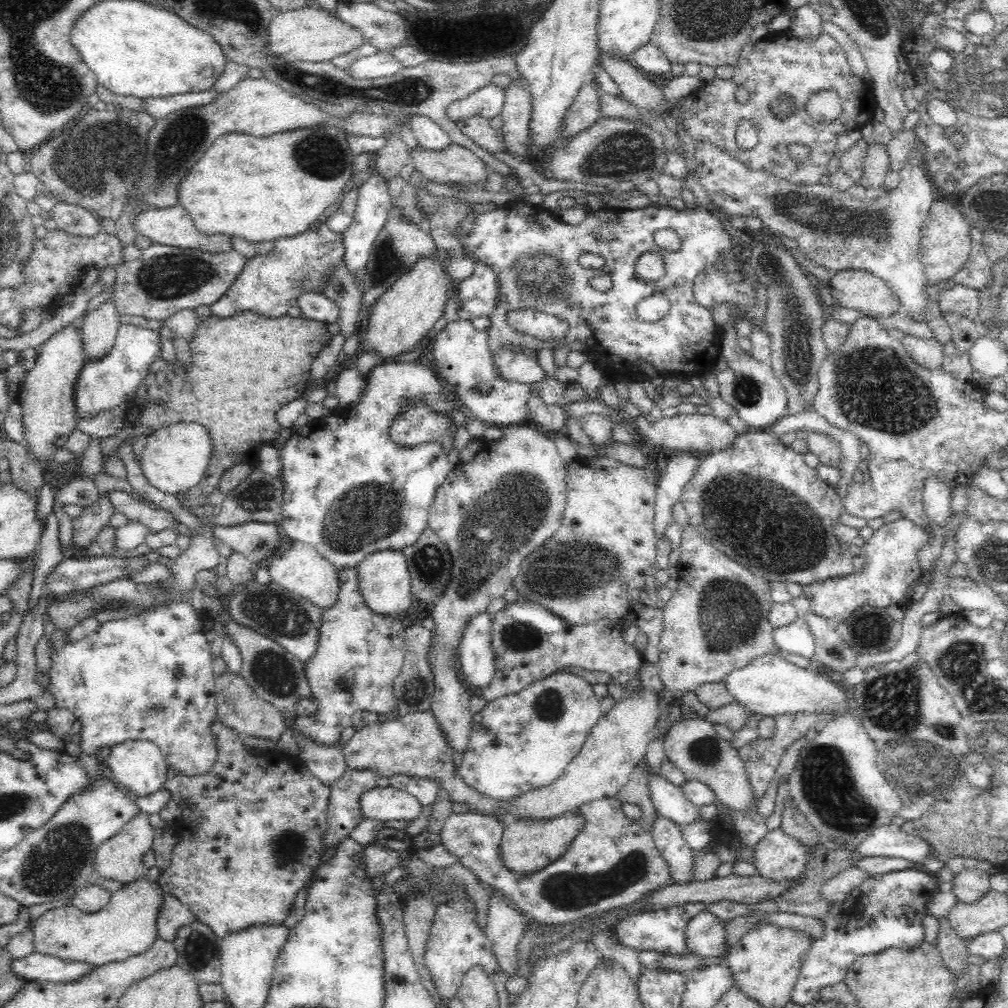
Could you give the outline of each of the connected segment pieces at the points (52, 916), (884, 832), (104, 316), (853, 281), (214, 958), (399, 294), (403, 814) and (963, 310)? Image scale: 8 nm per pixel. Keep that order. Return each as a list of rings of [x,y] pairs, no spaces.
[[[146,877],[127,884],[123,889],[114,891],[105,907],[98,912],[84,912],[70,903],[47,910],[35,920],[32,931],[34,933],[34,951],[48,956],[54,956],[70,962],[84,962],[94,966],[102,966],[114,960],[126,960],[128,956],[142,954],[152,946],[156,940],[156,914],[162,906],[164,891],[158,881],[151,882]]]
[[[894,823],[876,828],[854,851],[863,857],[901,858],[915,863],[922,862],[926,856],[930,856],[929,844],[926,841],[906,834]]]
[[[111,297],[102,300],[96,309],[88,310],[84,314],[81,337],[86,351],[86,361],[98,361],[106,356],[115,343],[121,316]]]
[[[869,270],[835,271],[828,285],[830,293],[843,307],[855,308],[867,317],[888,316],[901,311],[899,298],[888,283]]]
[[[199,920],[188,926],[180,926],[173,940],[177,965],[192,973],[199,983],[219,983],[222,941],[223,938]]]
[[[444,252],[436,254],[436,256],[420,256],[420,258],[410,266],[410,270],[402,274],[370,308],[367,329],[362,339],[363,343],[370,350],[374,350],[376,355],[382,357],[382,360],[392,359],[393,356],[410,352],[412,348],[420,342],[422,336],[429,338],[426,335],[427,332],[432,330],[434,323],[444,314],[447,298],[446,294],[448,294],[447,286],[450,280],[444,269],[446,264],[443,262],[443,256]]]
[[[391,785],[374,787],[360,794],[360,813],[362,819],[372,820],[414,820],[420,816],[422,805],[418,799]]]
[[[956,283],[951,288],[940,290],[938,304],[942,314],[955,312],[960,316],[974,319],[979,311],[979,298],[979,290]]]

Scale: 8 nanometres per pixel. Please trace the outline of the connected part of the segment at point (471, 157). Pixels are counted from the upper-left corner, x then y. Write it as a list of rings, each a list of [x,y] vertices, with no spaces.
[[[452,143],[438,151],[428,150],[420,144],[409,150],[411,166],[420,170],[433,182],[456,182],[474,186],[486,180],[490,168],[469,149]]]

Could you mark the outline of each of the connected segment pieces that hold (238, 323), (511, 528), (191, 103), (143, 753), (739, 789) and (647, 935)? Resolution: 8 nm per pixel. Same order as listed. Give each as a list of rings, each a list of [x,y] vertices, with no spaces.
[[[238,310],[230,318],[211,314],[200,319],[189,340],[193,367],[184,368],[176,359],[138,385],[134,404],[140,416],[132,424],[134,430],[100,439],[102,471],[108,459],[119,458],[120,445],[133,444],[134,439],[171,424],[198,423],[206,427],[212,439],[212,454],[198,484],[177,497],[188,510],[209,504],[208,496],[218,488],[220,476],[230,466],[242,460],[256,462],[259,448],[272,443],[281,429],[276,412],[306,391],[311,365],[330,337],[325,322],[307,316],[266,318],[251,310]]]
[[[531,422],[504,425],[502,436],[498,440],[484,440],[474,460],[451,466],[446,480],[438,486],[434,500],[428,508],[427,526],[446,543],[452,558],[446,590],[436,603],[429,605],[432,609],[430,618],[435,625],[435,630],[431,631],[431,644],[426,656],[435,682],[431,710],[446,735],[447,742],[456,752],[463,752],[468,746],[473,729],[473,714],[469,710],[472,692],[465,689],[456,673],[463,631],[474,616],[487,610],[492,600],[505,596],[520,574],[522,562],[560,528],[567,501],[566,473],[567,466],[557,451],[552,434]]]
[[[206,90],[194,93],[178,94],[166,97],[142,98],[143,111],[150,114],[156,121],[175,112],[189,107],[198,107],[210,104],[217,97],[214,90]]]
[[[132,739],[111,747],[107,764],[110,770],[112,770],[114,778],[116,778],[122,786],[126,786],[130,792],[134,792],[137,799],[162,789],[162,784],[164,784],[164,780],[167,779],[166,770],[168,770],[169,767],[166,765],[164,755],[156,744],[149,740]]]
[[[685,718],[672,724],[664,734],[663,747],[667,760],[673,762],[686,778],[695,778],[707,784],[713,790],[715,800],[740,812],[748,810],[750,804],[754,804],[748,772],[742,759],[738,757],[738,749],[720,738],[708,719]]]
[[[684,902],[682,904],[658,910],[643,910],[642,912],[628,915],[616,923],[613,931],[618,935],[618,940],[624,946],[634,947],[634,950],[656,950],[656,952],[672,954],[691,954],[686,947],[684,928],[699,912],[707,911],[708,902]]]

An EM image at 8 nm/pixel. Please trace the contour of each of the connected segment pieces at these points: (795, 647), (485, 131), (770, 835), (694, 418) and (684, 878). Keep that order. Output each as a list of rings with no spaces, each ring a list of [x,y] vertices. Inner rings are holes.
[[[800,616],[794,623],[775,629],[773,640],[778,650],[787,653],[794,652],[809,659],[812,659],[815,654],[813,632],[809,629],[808,623]]]
[[[473,115],[469,118],[464,118],[456,121],[457,126],[470,138],[475,145],[480,146],[488,153],[505,151],[505,142],[502,134],[494,131],[494,128],[489,124],[490,119],[482,115]]]
[[[781,827],[768,830],[754,847],[750,863],[756,875],[780,882],[800,877],[807,865],[807,850],[796,838],[782,832]]]
[[[677,413],[674,416],[662,415],[656,421],[649,421],[644,415],[634,418],[639,437],[655,448],[687,450],[688,452],[710,452],[728,448],[738,435],[727,421],[720,421],[713,414]]]
[[[656,810],[656,818],[652,822],[650,833],[668,865],[671,882],[676,884],[691,882],[694,866],[694,852],[686,843],[683,829],[683,826],[662,816]]]

